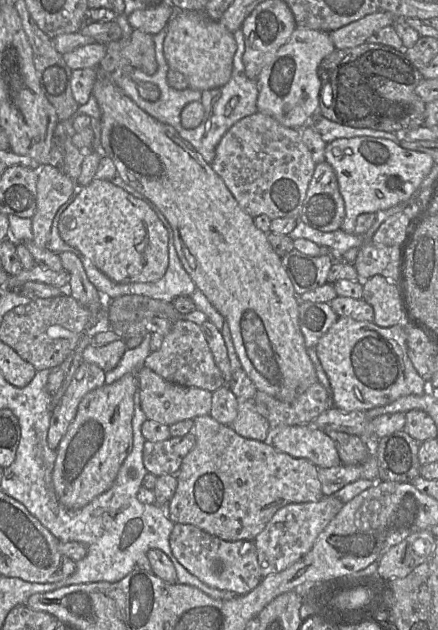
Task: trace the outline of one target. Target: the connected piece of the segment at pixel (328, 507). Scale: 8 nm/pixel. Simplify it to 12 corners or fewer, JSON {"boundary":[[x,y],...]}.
{"boundary":[[335,495],[278,510],[253,541],[262,577],[300,560],[343,508]]}

